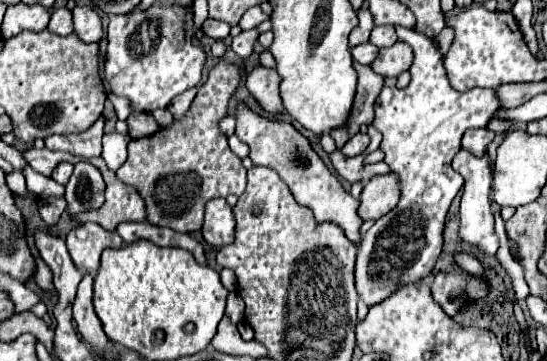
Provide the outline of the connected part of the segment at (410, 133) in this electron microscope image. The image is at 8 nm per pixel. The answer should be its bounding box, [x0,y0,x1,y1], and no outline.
[355,27,499,305]

